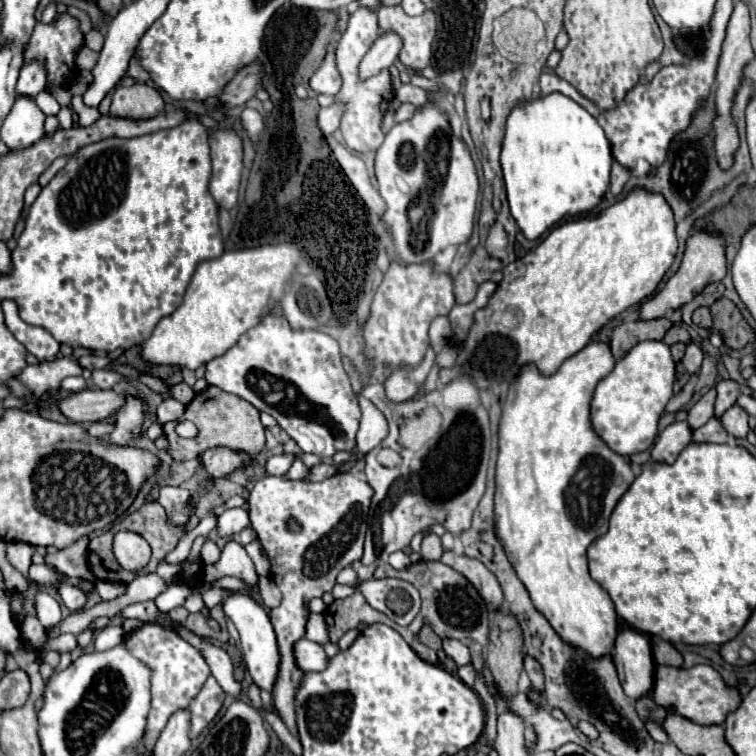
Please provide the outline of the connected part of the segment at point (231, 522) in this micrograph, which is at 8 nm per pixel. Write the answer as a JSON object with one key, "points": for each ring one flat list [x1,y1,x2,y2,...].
{"points":[[238,507,238,509,226,509,220,517,218,517,218,535,220,537,232,537,236,533,240,533,244,527,250,525,248,519,248,511]]}

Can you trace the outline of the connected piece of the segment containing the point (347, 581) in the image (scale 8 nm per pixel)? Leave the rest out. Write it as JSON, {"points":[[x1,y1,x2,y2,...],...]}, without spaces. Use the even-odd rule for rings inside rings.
{"points":[[346,567,346,569,342,569,338,573,336,581,342,583,342,585,358,585,358,575,356,575,356,571,352,567]]}

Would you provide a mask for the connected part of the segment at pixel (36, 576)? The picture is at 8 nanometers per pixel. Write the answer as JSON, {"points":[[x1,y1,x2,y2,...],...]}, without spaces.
{"points":[[32,565,30,567,30,579,40,583,40,585,50,585,52,589,60,587,60,583,62,583,62,577,58,573,54,573,52,569,48,569,46,565]]}

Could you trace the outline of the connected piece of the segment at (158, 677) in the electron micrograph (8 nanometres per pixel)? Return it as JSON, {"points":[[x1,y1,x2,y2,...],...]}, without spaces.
{"points":[[146,623,142,629,130,633,126,637,124,645,136,659,144,661,152,669,152,709,148,715,146,733,138,745,138,753,148,753,154,747,168,717,174,711,188,707,188,703,200,693,202,685,206,683,206,679,210,675,210,669,208,669,204,657,190,643,180,639,174,631,166,631,162,627,150,625,150,623]]}

